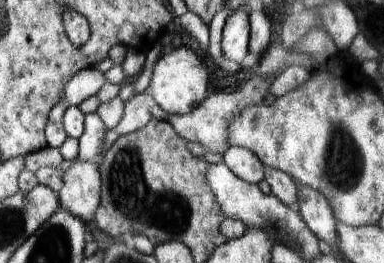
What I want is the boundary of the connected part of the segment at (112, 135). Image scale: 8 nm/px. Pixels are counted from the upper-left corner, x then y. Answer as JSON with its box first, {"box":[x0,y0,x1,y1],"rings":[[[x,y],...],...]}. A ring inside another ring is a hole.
{"box":[104,89,170,151],"rings":[[[147,89],[137,92],[124,102],[124,114],[121,121],[106,133],[104,151],[122,135],[143,129],[151,119],[165,121],[170,115],[152,97],[152,91]]]}

